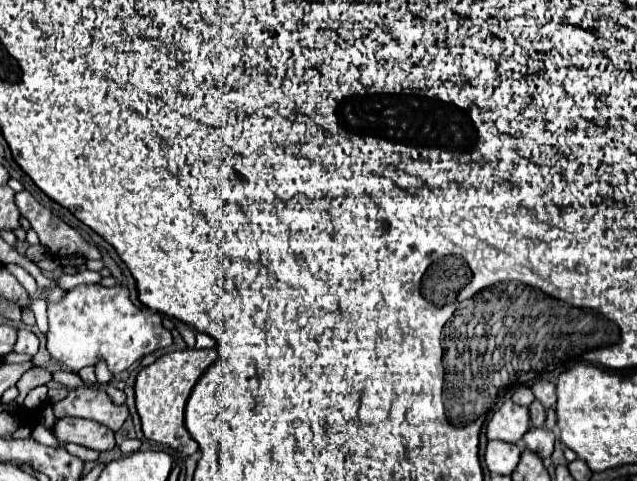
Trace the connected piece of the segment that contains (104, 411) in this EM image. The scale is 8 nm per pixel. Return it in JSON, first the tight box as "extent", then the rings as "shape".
{"extent":[52,389,128,431],"shape":[[[72,389],[66,399],[52,403],[56,419],[84,417],[94,419],[112,431],[118,431],[128,417],[126,405],[116,405],[104,391],[98,389]]]}

